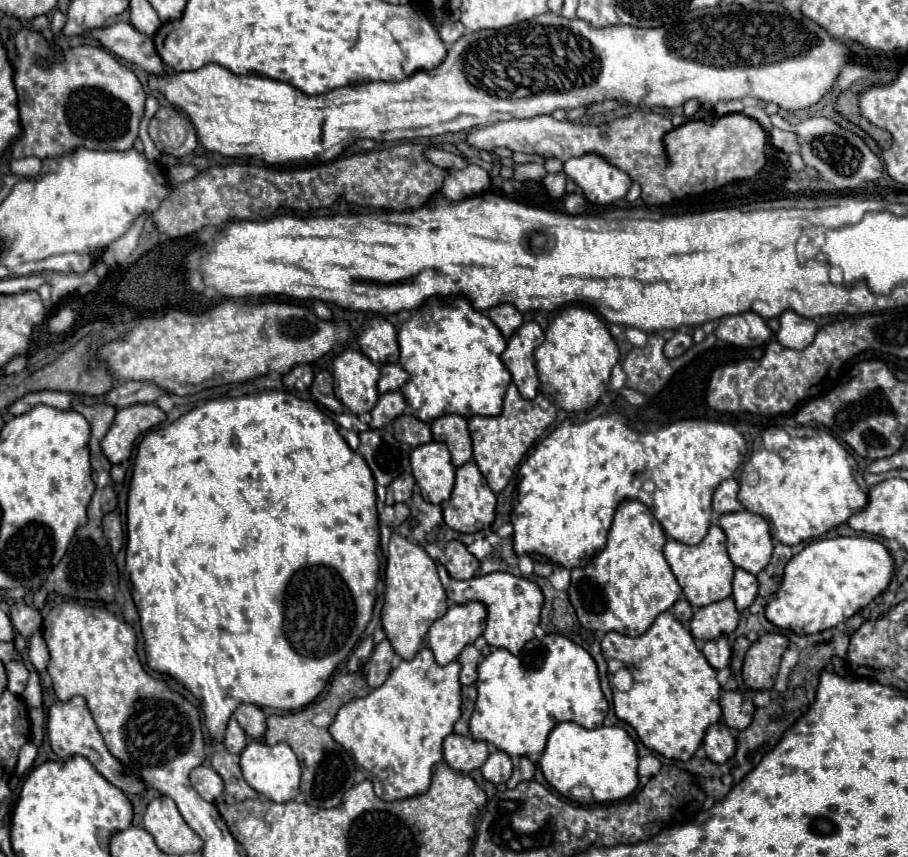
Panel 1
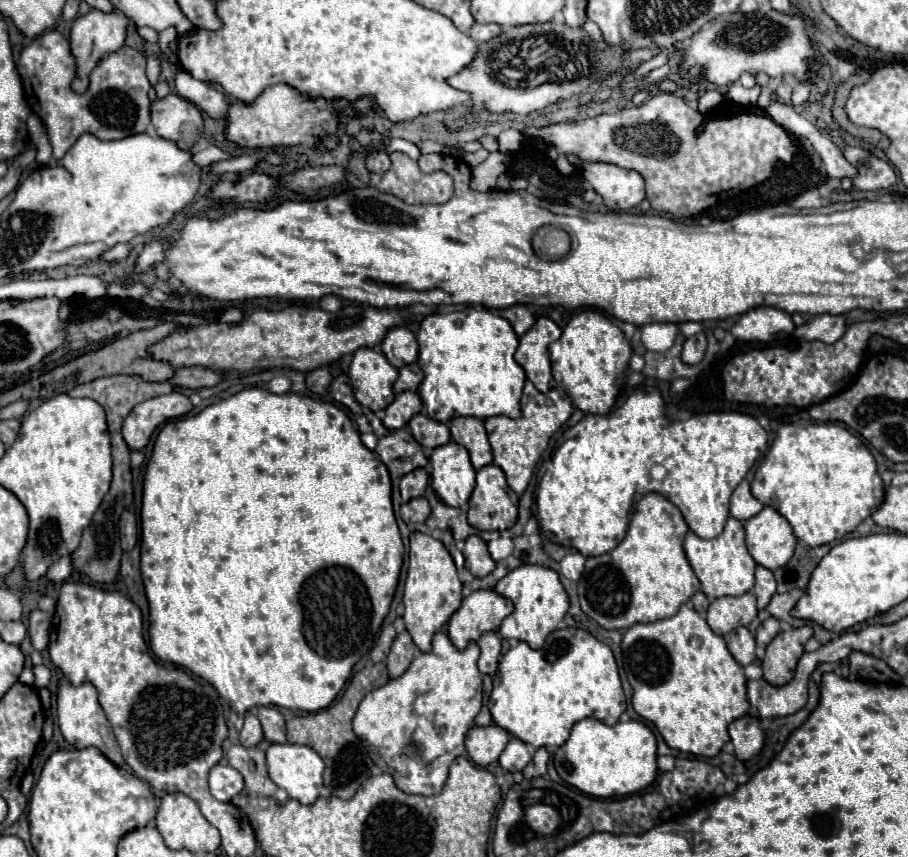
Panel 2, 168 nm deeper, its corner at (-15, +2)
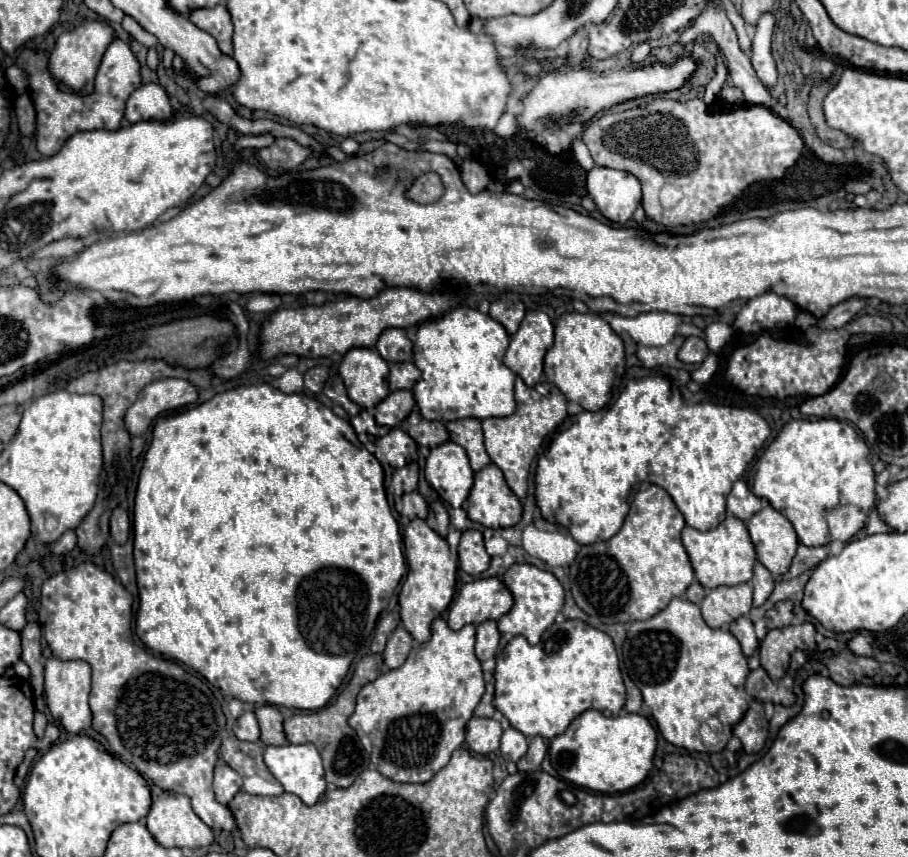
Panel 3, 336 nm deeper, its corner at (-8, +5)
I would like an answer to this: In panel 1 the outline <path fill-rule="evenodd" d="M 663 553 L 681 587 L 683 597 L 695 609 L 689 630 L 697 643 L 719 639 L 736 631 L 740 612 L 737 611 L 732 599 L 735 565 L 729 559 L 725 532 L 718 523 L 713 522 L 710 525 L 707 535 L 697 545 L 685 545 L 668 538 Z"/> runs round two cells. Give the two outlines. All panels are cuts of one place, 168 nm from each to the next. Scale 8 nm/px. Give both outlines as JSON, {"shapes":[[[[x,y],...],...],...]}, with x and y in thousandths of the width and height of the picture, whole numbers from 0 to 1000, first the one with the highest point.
{"shapes":[[[[790,609],[782,613],[779,624],[768,636],[754,636],[754,634],[736,628],[730,645],[750,685],[752,697],[764,711],[806,695],[809,659],[803,652],[798,621]]],[[[804,695],[776,708],[767,709],[759,735],[768,750],[772,751],[811,736],[814,723],[815,714]]]]}

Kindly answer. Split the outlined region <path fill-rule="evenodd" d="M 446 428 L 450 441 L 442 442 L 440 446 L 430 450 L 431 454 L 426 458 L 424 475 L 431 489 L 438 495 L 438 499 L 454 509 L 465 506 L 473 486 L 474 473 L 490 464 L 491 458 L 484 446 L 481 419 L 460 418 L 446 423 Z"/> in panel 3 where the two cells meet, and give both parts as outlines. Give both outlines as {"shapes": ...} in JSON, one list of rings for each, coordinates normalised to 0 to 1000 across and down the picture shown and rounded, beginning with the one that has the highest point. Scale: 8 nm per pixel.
{"shapes":[[[[507,488],[491,494],[491,499],[496,515],[509,520],[514,529],[522,552],[541,540],[541,534],[533,520],[530,489]]],[[[499,515],[487,516],[485,520],[477,522],[474,527],[475,530],[469,534],[467,548],[472,567],[478,571],[487,587],[494,588],[499,594],[512,590],[522,561],[522,551],[519,547],[514,529],[509,520]]]]}

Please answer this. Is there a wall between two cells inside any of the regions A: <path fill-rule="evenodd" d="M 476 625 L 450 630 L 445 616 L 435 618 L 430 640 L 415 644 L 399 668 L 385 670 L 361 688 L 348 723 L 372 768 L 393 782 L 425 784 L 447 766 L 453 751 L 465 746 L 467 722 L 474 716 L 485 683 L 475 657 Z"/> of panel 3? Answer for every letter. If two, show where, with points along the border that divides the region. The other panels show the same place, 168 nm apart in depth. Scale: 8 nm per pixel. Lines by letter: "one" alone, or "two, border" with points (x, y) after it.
A: one

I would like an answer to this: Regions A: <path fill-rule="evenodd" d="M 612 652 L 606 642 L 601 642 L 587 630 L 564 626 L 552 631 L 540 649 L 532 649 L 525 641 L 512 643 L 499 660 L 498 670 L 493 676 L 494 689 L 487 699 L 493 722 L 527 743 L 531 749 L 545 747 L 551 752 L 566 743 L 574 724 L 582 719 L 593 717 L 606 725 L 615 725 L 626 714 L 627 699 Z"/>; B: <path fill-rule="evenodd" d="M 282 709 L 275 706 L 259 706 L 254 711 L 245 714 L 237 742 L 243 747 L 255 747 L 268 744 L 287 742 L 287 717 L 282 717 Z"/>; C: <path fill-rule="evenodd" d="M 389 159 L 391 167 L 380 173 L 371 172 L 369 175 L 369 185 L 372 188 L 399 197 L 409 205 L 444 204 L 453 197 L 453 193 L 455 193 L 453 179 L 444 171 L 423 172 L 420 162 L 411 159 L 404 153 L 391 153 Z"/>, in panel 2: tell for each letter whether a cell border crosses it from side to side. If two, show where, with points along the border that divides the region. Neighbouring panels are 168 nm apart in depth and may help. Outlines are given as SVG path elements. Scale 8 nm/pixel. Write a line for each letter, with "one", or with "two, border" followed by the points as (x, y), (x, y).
A: one
B: two, border (255, 711), (261, 726), (265, 740)
C: one

